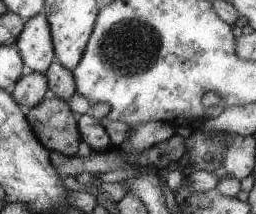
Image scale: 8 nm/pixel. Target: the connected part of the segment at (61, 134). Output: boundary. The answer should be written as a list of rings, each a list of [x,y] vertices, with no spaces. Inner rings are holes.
[[[57,96],[43,99],[36,107],[25,109],[25,112],[28,123],[45,148],[68,157],[77,154],[83,135],[77,130],[77,116],[69,110],[64,99]]]

